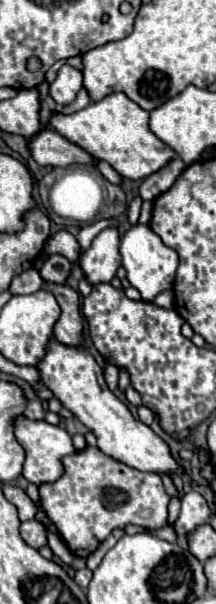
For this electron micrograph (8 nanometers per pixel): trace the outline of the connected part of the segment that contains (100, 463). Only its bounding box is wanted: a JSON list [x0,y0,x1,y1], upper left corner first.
[40,447,170,557]

